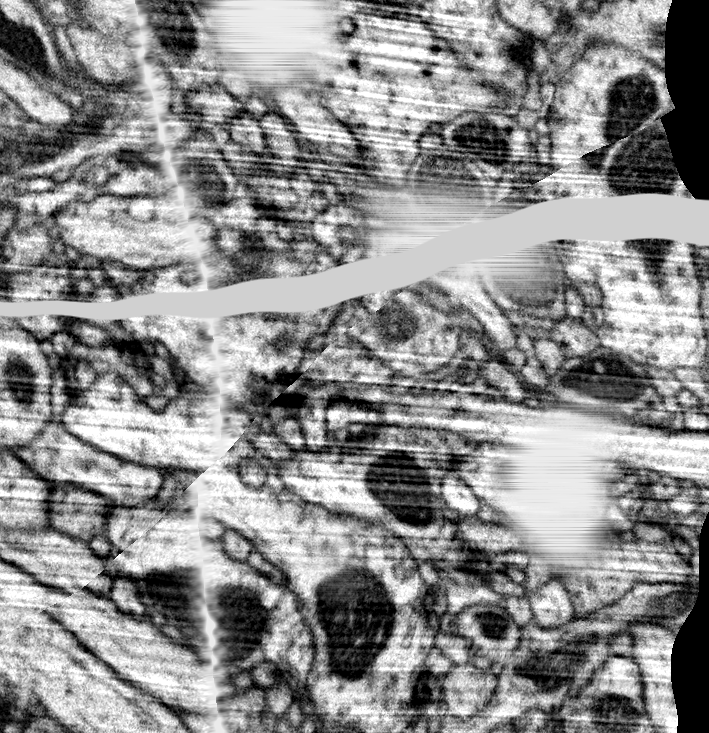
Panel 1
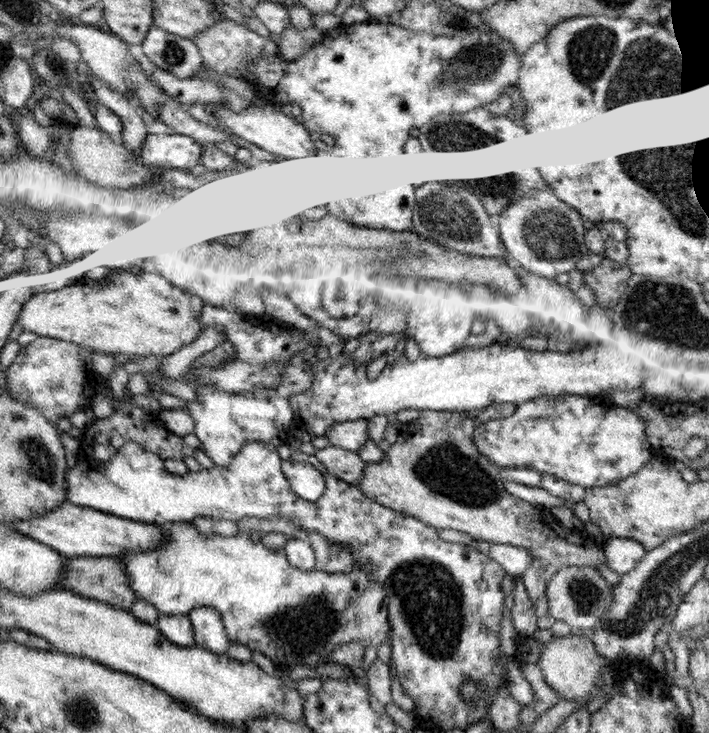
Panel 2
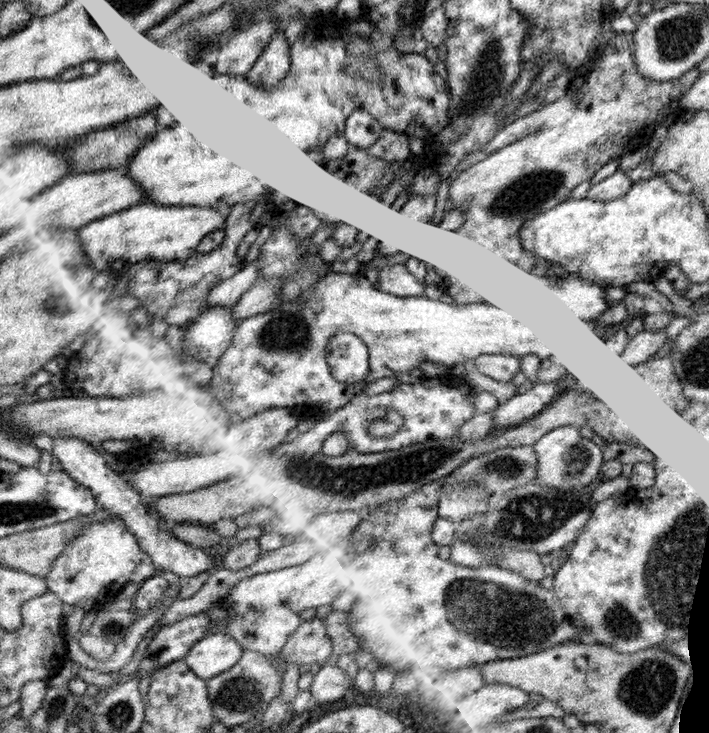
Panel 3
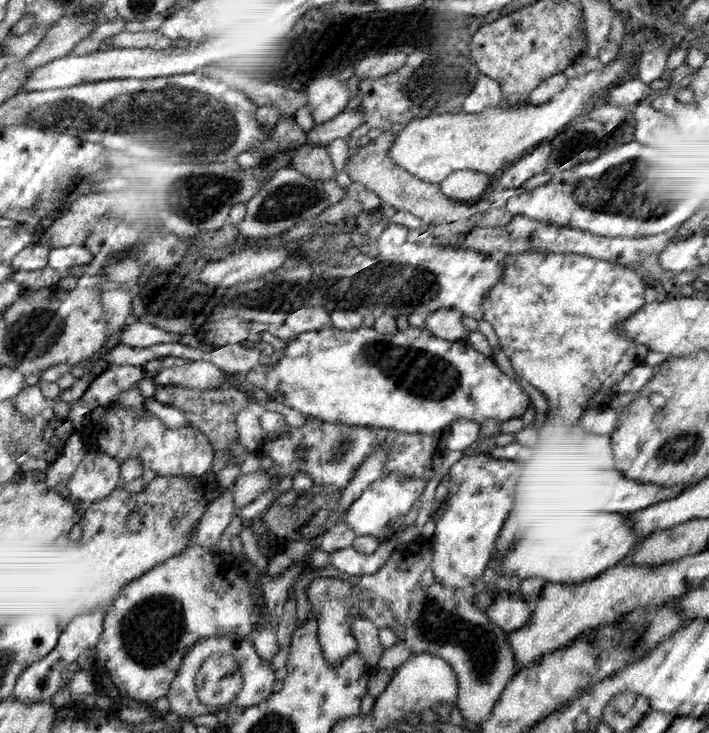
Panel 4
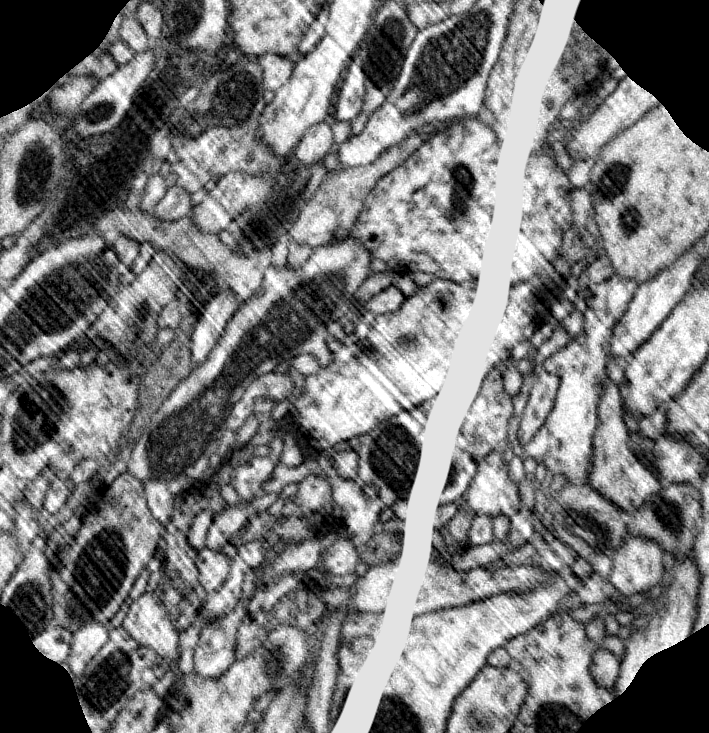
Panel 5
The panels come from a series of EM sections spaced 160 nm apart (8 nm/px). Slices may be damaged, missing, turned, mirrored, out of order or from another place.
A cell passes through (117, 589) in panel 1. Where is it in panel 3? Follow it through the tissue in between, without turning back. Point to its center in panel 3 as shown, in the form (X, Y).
(272, 64)

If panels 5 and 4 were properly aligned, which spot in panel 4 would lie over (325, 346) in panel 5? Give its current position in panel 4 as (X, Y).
(369, 329)

